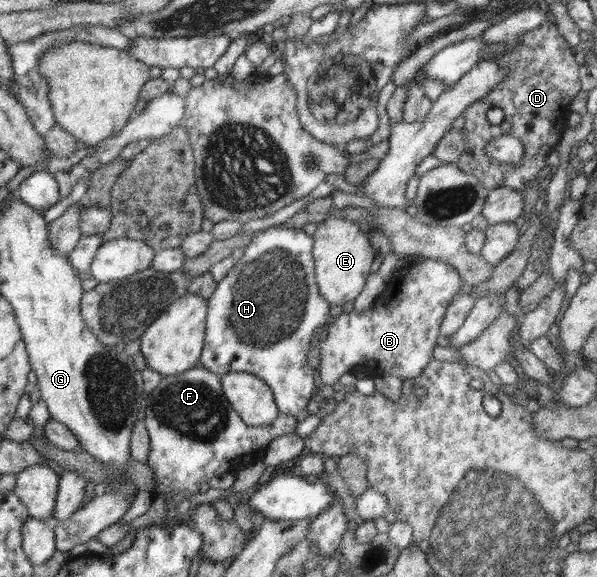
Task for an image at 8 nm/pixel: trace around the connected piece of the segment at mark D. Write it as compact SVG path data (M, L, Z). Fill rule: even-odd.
M549 19L538 28L522 33L515 38L514 49L496 53L494 62L507 70L505 79L493 86L484 98L470 105L464 112L466 118L467 145L457 165L466 174L475 176L486 188L508 187L524 193L527 185L537 178L540 170L547 165L547 156L560 142L567 129L572 99L580 92L579 66L575 60L575 49L571 48L560 34L558 27ZM490 108L500 108L504 118L500 125L492 125L486 119ZM512 135L524 145L524 156L518 164L492 162L484 147L492 138Z

